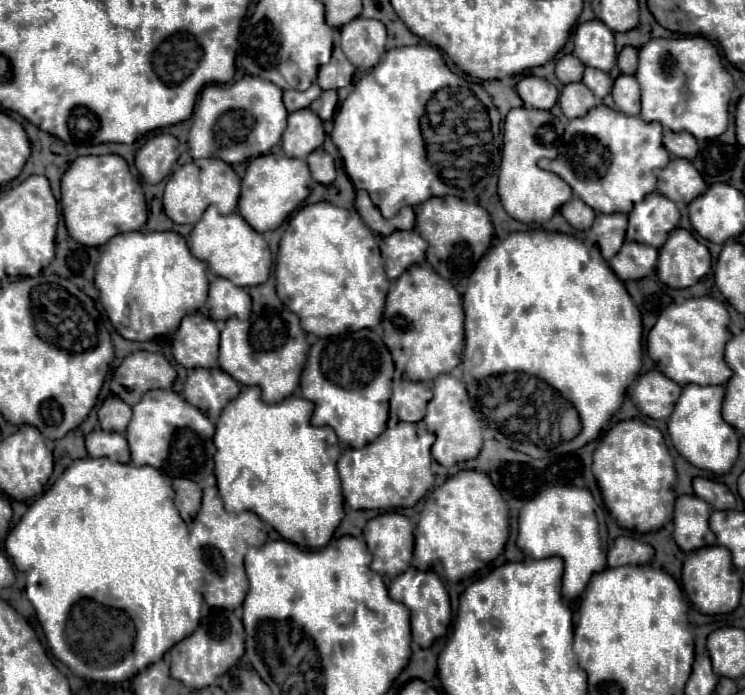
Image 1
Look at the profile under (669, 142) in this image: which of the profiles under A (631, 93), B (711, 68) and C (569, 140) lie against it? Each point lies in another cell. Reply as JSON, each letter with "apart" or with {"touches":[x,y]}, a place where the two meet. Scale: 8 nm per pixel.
{"A":"apart","B":{"touches":[683,131]},"C":{"touches":[664,146]}}

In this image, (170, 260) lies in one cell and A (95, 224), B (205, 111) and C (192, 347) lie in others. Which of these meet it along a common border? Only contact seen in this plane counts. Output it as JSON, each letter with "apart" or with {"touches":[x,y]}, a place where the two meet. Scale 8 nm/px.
{"A":{"touches":[121,232]},"B":"apart","C":{"touches":[181,320]}}

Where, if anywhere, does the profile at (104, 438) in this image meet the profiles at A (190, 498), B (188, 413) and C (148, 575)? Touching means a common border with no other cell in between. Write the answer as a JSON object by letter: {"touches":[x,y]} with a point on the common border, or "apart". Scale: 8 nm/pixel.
{"A":"apart","B":{"touches":[128,447]},"C":{"touches":[109,459]}}

